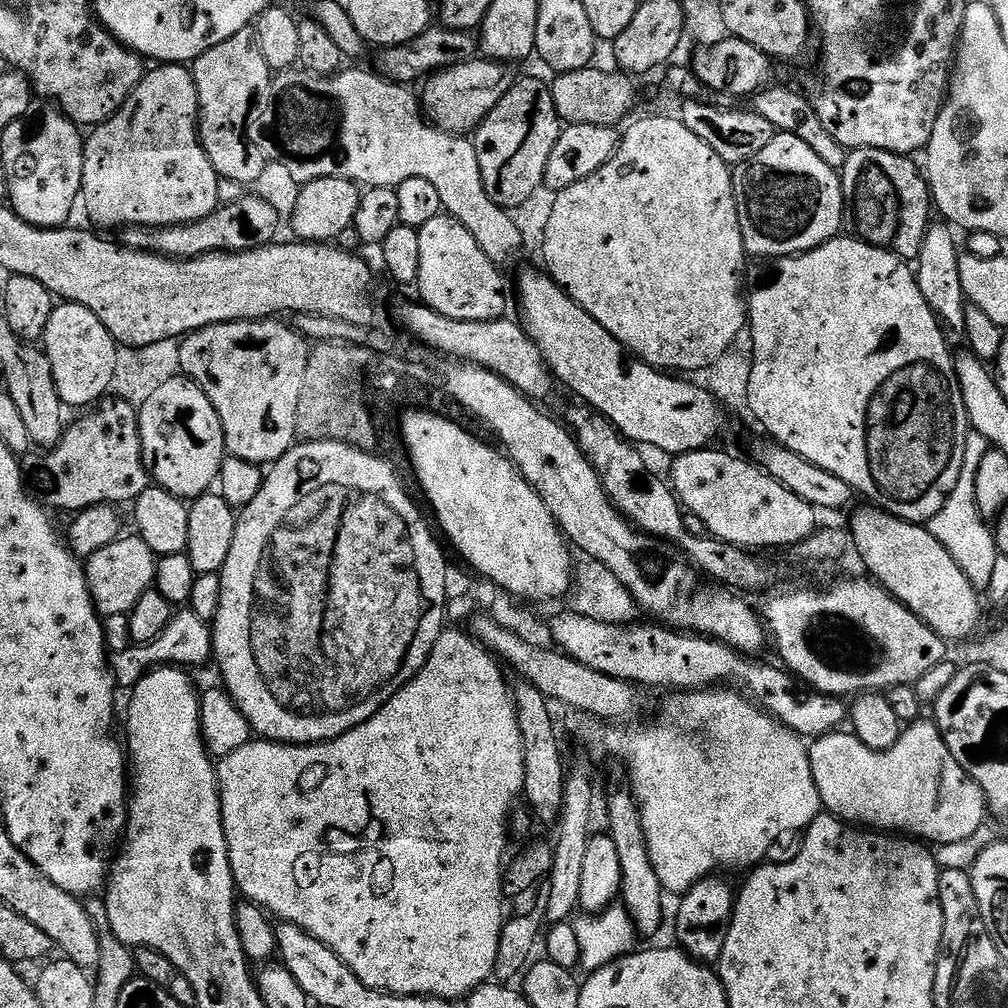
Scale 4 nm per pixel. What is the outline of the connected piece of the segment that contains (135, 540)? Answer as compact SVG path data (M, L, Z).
M121 535L120 539L110 546L102 546L102 550L98 550L86 560L88 589L97 612L104 618L127 617L138 606L138 600L156 583L157 556L141 536L128 535Z

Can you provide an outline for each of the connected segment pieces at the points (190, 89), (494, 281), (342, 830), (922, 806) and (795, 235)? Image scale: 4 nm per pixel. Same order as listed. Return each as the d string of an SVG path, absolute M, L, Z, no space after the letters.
M161 63L140 80L126 102L109 120L91 129L84 141L82 170L82 208L100 228L169 228L206 218L222 203L221 177L217 176L210 158L200 144L198 117L200 103L191 71L183 63Z
M441 214L418 229L422 242L422 266L418 270L419 299L438 314L466 322L499 320L508 308L501 269L474 242L474 234L453 217Z
M451 630L441 632L438 642L434 642L434 650L429 654L428 661L424 664L422 671L404 689L394 693L365 724L359 724L357 728L351 728L346 734L342 734L333 740L324 740L320 744L276 744L273 740L256 738L246 746L234 750L234 754L223 757L218 764L222 826L230 854L230 870L236 879L239 895L245 901L260 905L261 908L271 913L277 921L285 924L296 924L302 930L306 930L311 936L318 938L318 942L322 942L330 950L334 950L334 954L338 954L338 958L342 958L342 962L346 962L346 966L350 966L350 970L354 970L354 974L363 984L379 992L391 992L394 996L436 996L439 1000L449 1002L460 999L463 1001L471 996L474 989L479 988L481 984L489 983L493 979L496 971L496 959L498 958L499 939L502 938L506 919L506 912L504 912L504 904L506 904L504 847L508 844L510 817L517 807L515 805L516 799L521 799L522 796L521 785L519 783L512 784L512 772L520 774L524 771L524 735L520 733L520 718L516 715L516 703L512 701L511 691L496 692L496 684L501 684L506 679L505 673L500 672L501 665L489 655L483 644L473 639L467 631L464 632L451 632Z
M920 718L915 723L909 723L901 731L898 742L894 742L894 746L890 746L890 750L885 752L870 750L870 746L863 744L851 731L835 730L827 732L822 736L815 737L808 744L808 757L810 758L810 770L814 774L814 782L818 786L821 805L838 819L851 822L856 826L863 826L868 830L883 830L889 834L903 834L905 837L915 838L917 841L927 842L932 846L937 846L936 844L960 844L963 840L970 839L983 826L984 816L989 815L988 802L984 799L984 791L978 786L978 782L974 782L974 778L970 778L970 774L966 774L966 770L962 770L962 766L958 766L954 754L950 754L946 742L942 738L939 726L931 719Z
M776 132L769 144L754 154L754 158L735 165L732 189L738 206L742 242L749 257L799 256L801 252L809 252L828 240L837 239L842 232L840 227L846 224L841 173L826 166L826 162L822 162L822 158L818 158L818 154L814 154L814 150L810 150L810 146L806 146L806 142L802 142L794 132Z

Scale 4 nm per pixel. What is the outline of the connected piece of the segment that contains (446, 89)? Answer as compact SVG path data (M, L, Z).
M473 58L452 68L442 68L427 77L422 92L422 112L431 123L444 132L472 134L480 124L502 102L504 95L516 84L518 73L511 63L487 58Z

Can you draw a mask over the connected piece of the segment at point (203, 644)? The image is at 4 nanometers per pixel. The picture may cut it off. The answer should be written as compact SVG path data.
M184 606L173 615L157 637L148 643L133 643L132 648L124 648L120 653L111 657L112 671L116 683L121 689L131 690L147 672L161 666L179 666L185 670L193 670L199 664L213 659L212 630L209 621L198 618L191 608Z

